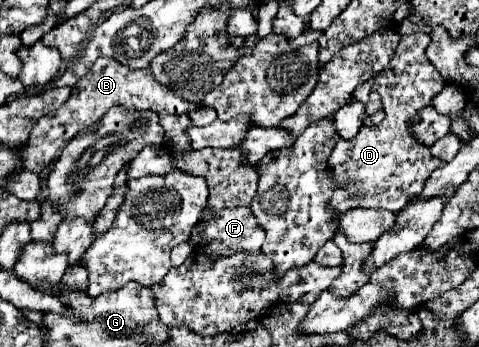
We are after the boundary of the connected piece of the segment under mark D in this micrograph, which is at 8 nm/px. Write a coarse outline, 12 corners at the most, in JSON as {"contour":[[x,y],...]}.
{"contour":[[431,36],[373,76],[385,120],[339,140],[333,210],[399,212],[445,164],[411,134],[443,90]]}

